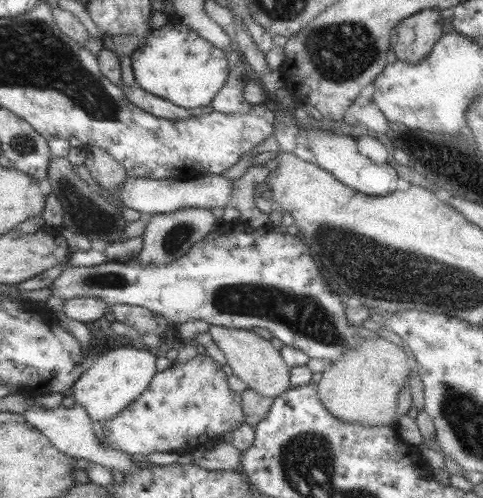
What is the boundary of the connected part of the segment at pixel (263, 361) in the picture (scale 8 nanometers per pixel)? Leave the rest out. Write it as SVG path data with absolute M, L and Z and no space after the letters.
M210 325L208 331L213 341L224 352L227 364L231 366L233 374L245 382L250 389L262 396L276 398L291 387L290 367L284 362L281 352L269 340L262 338L251 329Z

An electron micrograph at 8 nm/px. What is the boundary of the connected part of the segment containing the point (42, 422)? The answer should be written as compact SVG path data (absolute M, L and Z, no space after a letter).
M74 404L73 408L67 408L61 405L57 409L46 409L38 405L25 412L27 419L38 427L46 436L52 439L52 442L60 451L66 452L74 459L86 459L90 463L99 464L108 469L119 470L124 476L134 472L140 463L133 461L130 455L124 451L114 450L106 446L102 440L96 437L92 426L94 421L88 416L86 407L83 404Z

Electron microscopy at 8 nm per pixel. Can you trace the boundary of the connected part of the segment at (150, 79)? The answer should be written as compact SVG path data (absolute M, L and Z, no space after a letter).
M174 16L158 30L150 30L146 42L131 55L131 62L140 88L186 110L199 111L201 107L211 106L229 75L226 52L198 36Z

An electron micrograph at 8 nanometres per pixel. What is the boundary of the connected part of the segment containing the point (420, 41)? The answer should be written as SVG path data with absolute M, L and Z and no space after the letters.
M438 8L420 10L394 27L388 41L398 59L415 63L431 54L447 31L448 20L440 12Z

